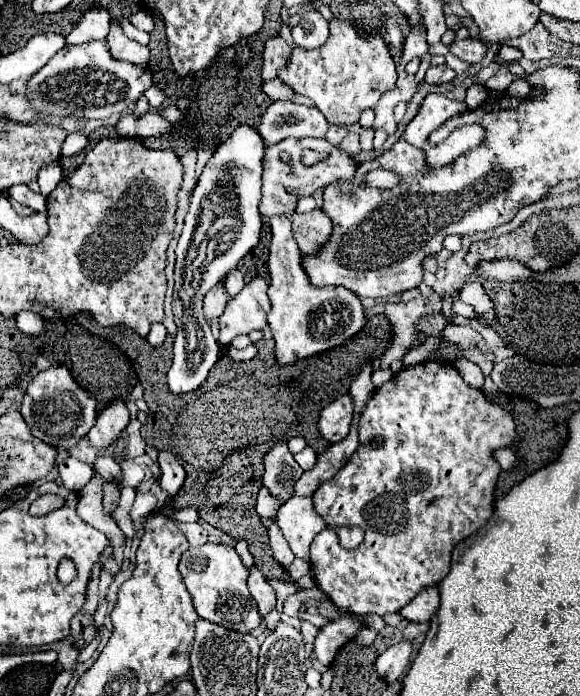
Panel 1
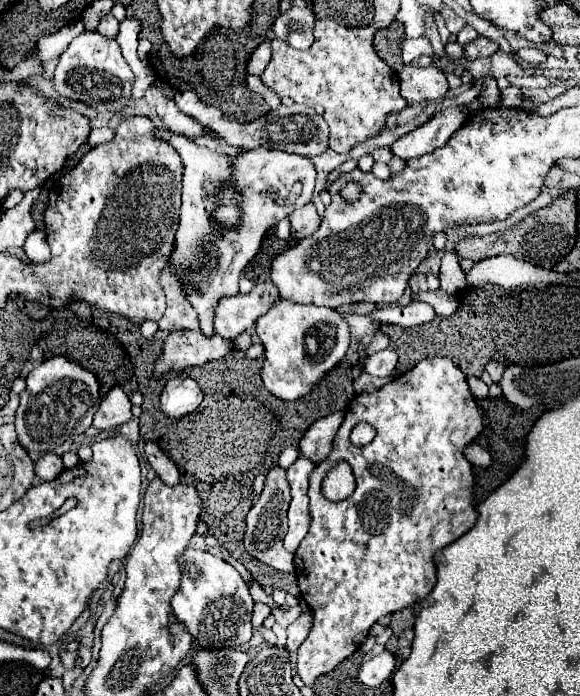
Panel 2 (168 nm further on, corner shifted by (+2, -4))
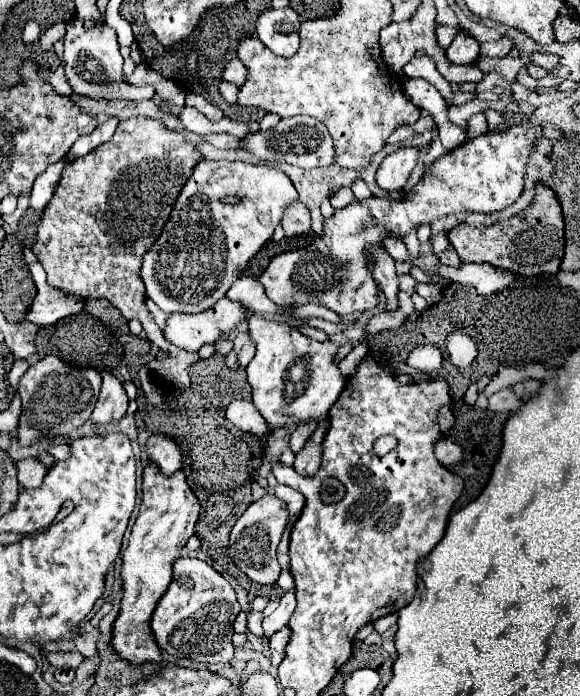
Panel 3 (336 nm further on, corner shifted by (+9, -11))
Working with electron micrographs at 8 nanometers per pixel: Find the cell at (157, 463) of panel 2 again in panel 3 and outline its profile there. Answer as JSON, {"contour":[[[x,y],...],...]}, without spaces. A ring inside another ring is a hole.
{"contour":[[[151,435],[145,445],[145,453],[163,475],[173,475],[181,469],[179,445],[167,435]]]}

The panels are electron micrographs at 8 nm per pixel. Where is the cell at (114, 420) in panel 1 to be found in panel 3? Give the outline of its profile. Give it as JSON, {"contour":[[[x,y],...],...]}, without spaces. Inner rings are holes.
{"contour":[[[103,373],[103,385],[101,395],[95,405],[95,411],[91,413],[93,423],[113,423],[125,417],[129,399],[125,395],[123,385],[117,381],[115,375]]]}

